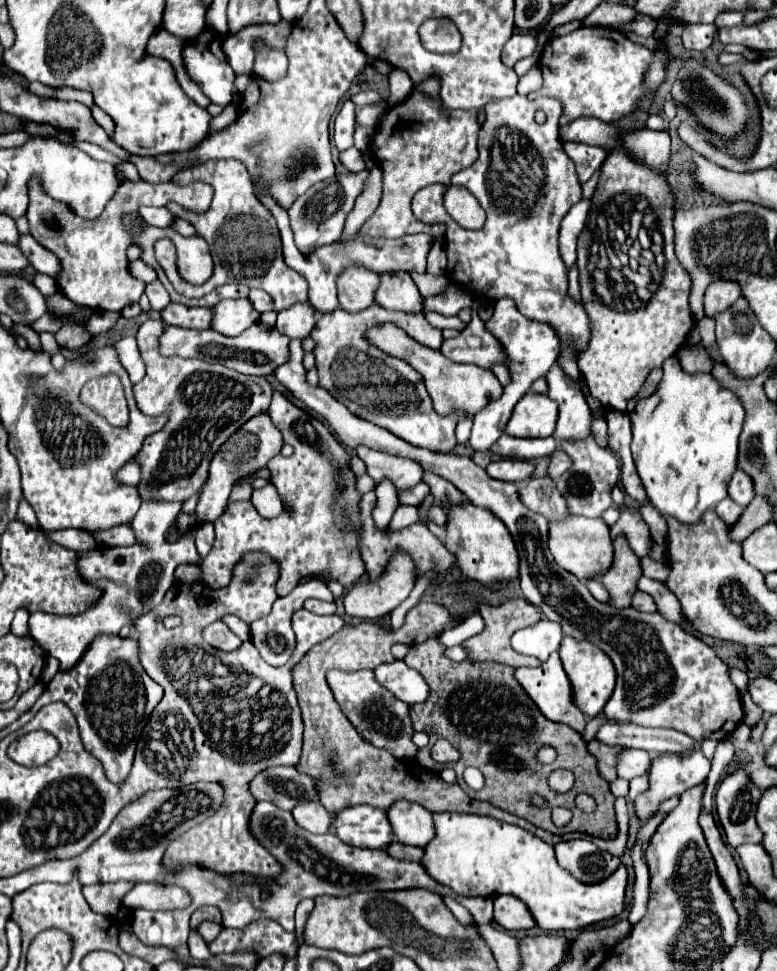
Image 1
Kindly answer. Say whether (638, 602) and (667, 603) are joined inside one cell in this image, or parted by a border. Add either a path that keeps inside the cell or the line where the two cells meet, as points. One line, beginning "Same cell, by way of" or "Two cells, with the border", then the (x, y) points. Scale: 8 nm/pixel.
Two cells, with the border (638, 589), (642, 590), (643, 592), (646, 592), (647, 594), (650, 594), (655, 599), (655, 604), (657, 605), (658, 611)

